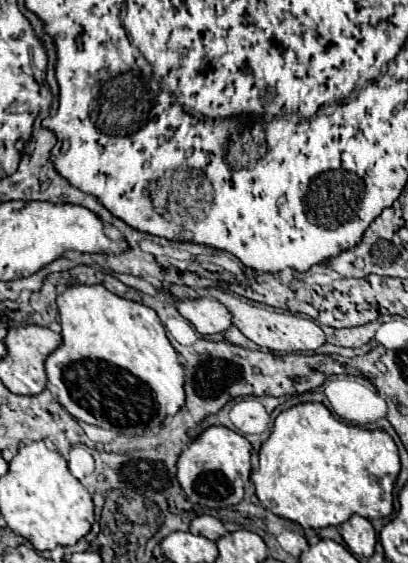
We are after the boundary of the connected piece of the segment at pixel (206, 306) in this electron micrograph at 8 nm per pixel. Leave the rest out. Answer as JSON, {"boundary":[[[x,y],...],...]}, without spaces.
{"boundary":[[[210,297],[178,301],[176,309],[202,335],[222,333],[222,331],[226,331],[232,325],[230,311],[220,301],[210,299]]]}

